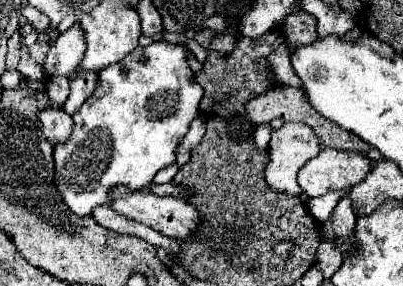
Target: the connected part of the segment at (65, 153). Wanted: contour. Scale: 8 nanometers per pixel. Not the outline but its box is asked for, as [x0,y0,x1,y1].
[53,40,203,216]

